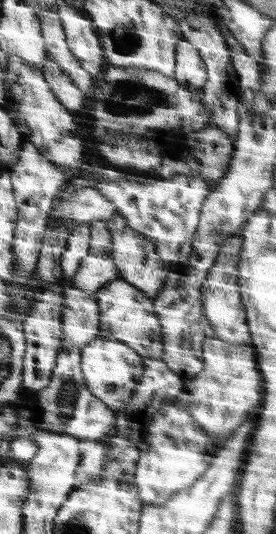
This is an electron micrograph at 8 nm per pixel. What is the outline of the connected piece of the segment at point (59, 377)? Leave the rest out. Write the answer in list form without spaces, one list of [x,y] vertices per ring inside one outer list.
[[[67,348],[61,351],[50,386],[43,391],[33,393],[39,401],[36,424],[41,430],[67,432],[67,435],[75,439],[99,440],[105,438],[107,433],[115,428],[116,413],[90,391],[85,376],[81,375],[81,370],[81,349]]]

